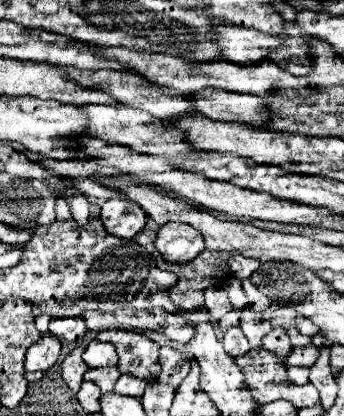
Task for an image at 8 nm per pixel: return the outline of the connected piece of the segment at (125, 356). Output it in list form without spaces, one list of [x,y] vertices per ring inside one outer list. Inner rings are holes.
[[[101,331],[97,335],[99,341],[109,341],[117,347],[119,353],[119,371],[125,375],[133,375],[139,379],[155,379],[157,361],[159,361],[159,345],[151,341],[143,333],[135,331]]]

